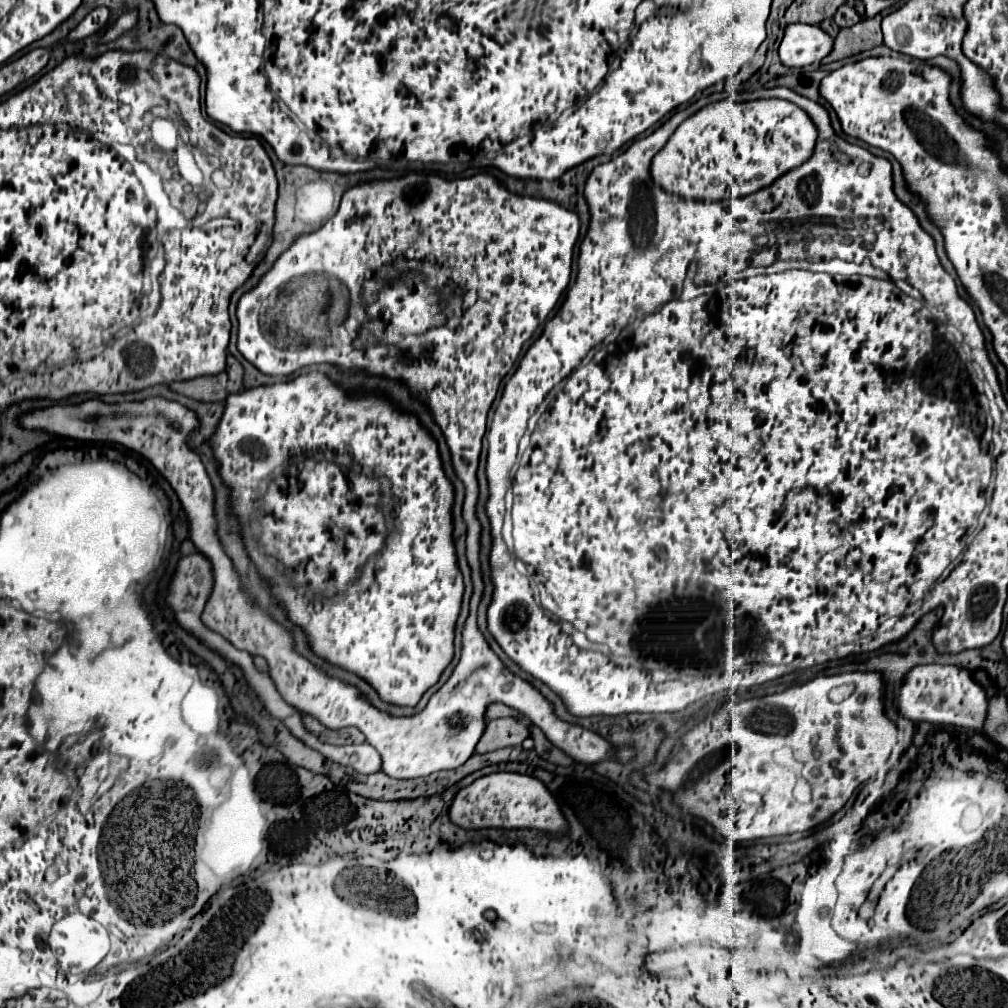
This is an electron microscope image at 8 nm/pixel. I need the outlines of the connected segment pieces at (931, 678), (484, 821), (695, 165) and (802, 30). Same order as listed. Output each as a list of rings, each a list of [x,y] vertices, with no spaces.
[[[920,665],[906,675],[896,705],[898,711],[912,721],[950,723],[978,731],[978,727],[982,727],[982,719],[986,717],[988,701],[984,689],[966,669],[950,665]]]
[[[492,773],[458,791],[450,805],[450,821],[462,829],[536,829],[542,833],[568,833],[568,821],[542,781],[520,773]]]
[[[724,99],[702,107],[694,117],[688,117],[678,125],[668,143],[654,155],[650,163],[652,181],[666,193],[680,195],[692,201],[720,201],[740,199],[772,185],[784,173],[806,163],[818,139],[814,121],[798,105],[784,99],[756,99],[756,101],[732,101]]]
[[[792,23],[780,43],[780,59],[786,67],[806,67],[820,63],[832,51],[834,39],[814,25]]]

